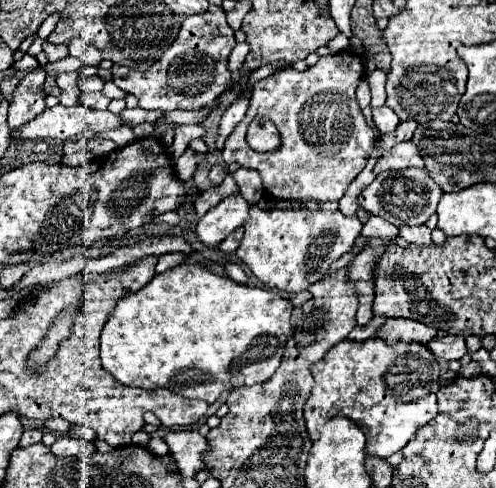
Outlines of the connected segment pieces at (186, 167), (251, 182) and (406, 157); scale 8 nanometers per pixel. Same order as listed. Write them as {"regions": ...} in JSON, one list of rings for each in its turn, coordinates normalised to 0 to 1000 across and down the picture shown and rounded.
{"regions":[[[[375,305],[375,314],[355,330],[355,359],[371,371],[383,371],[387,359],[395,355],[395,318],[387,305]]],[[[484,342],[484,346],[472,355],[472,367],[476,367],[480,383],[484,383],[484,400],[488,400],[500,416],[512,420],[512,416],[520,416],[520,412],[532,404],[528,367],[524,367],[516,355],[508,355],[508,350]]],[[[831,289],[794,297],[790,305],[782,305],[758,334],[754,350],[770,355],[770,350],[798,350],[798,346],[815,346],[815,342],[855,342],[855,330],[847,322],[843,301]]]]}

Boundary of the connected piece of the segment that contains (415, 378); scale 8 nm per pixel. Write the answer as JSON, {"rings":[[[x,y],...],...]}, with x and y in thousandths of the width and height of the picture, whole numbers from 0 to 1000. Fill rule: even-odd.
{"rings":[[[758,691],[734,703],[690,699],[673,707],[649,732],[649,740],[633,744],[625,760],[633,773],[633,793],[613,826],[613,859],[629,904],[641,900],[645,871],[653,871],[661,859],[677,850],[694,850],[710,859],[738,891],[738,932],[782,941],[790,928],[806,924],[835,895],[835,887],[883,846],[879,801],[887,797],[883,789],[887,756],[883,756],[883,740],[859,715],[859,707],[835,707],[835,703],[778,707],[778,699],[762,699]]]}

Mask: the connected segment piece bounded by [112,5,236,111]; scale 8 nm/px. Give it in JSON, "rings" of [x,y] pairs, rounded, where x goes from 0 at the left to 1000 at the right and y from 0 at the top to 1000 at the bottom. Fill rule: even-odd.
{"rings":[[[423,10],[415,27],[375,35],[359,80],[331,109],[331,121],[306,137],[278,145],[246,133],[226,137],[230,170],[258,195],[278,199],[286,223],[403,223],[444,199],[464,170],[460,113],[472,100],[472,64],[456,47],[444,14]]]}

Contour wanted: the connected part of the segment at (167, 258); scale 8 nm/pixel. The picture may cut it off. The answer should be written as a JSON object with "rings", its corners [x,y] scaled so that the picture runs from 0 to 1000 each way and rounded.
{"rings":[[[331,518],[319,527],[319,539],[315,539],[315,559],[327,559],[343,547],[355,547],[363,543],[371,531],[371,518]]]}

